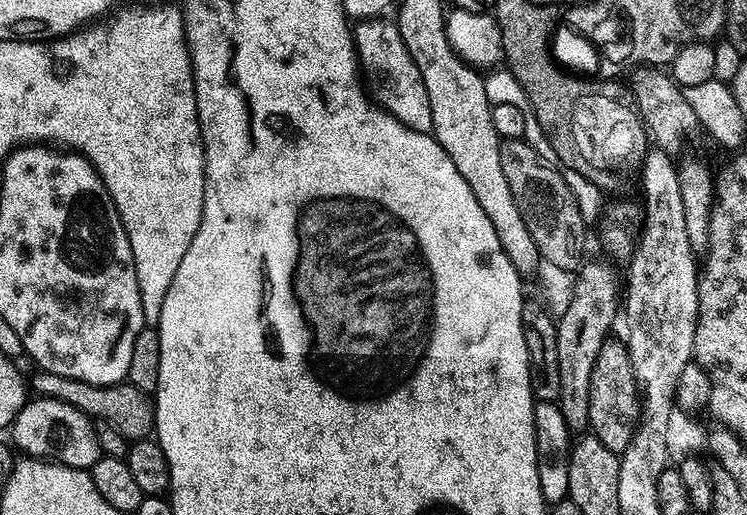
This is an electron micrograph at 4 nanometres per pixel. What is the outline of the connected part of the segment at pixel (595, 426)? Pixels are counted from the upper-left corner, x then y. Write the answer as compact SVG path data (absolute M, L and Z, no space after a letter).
M610 338L604 342L594 362L594 374L590 374L589 429L608 450L619 454L631 442L641 414L642 396L627 345Z

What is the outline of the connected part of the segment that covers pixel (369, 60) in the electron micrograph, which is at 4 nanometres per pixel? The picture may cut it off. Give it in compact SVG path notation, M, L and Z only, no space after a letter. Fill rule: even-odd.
M384 18L359 21L354 28L354 39L358 68L375 103L410 130L431 133L430 94L426 94L426 82L422 82L422 74L418 74L418 66L414 66L414 58L410 58L410 50L406 50L406 42L402 42L395 23L387 24Z

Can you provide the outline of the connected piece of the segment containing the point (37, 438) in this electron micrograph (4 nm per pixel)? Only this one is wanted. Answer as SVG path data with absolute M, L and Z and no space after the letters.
M35 397L27 401L15 416L10 434L13 440L11 443L14 446L16 444L23 451L21 453L31 459L43 459L71 468L89 470L102 457L95 423L76 407L58 399Z

